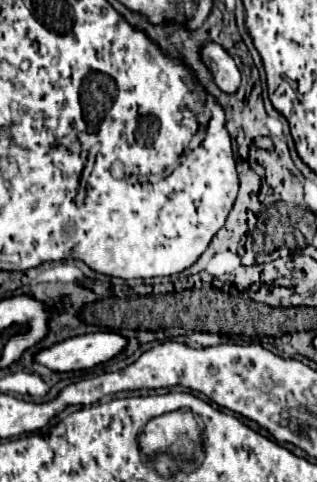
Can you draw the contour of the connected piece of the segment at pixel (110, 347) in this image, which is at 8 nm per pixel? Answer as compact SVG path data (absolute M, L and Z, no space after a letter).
M96 331L92 335L78 335L52 345L36 355L36 361L52 371L78 371L100 365L126 347L128 339L114 331Z

